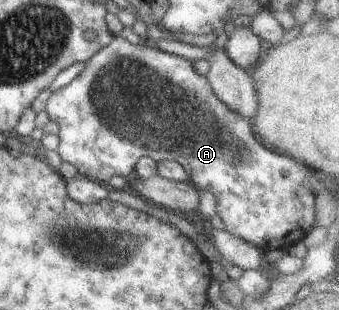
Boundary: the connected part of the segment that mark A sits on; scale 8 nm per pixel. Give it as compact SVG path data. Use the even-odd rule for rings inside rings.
M114 36L104 48L101 48L88 60L85 60L84 68L78 73L78 76L75 76L68 84L50 94L50 98L46 100L43 110L48 114L49 120L58 124L58 144L55 150L60 156L61 162L66 161L72 164L80 176L86 175L107 186L108 179L114 175L128 176L134 170L136 161L139 158L150 157L157 163L159 161L174 161L188 173L190 183L200 191L208 191L215 198L215 214L224 224L224 231L235 236L238 240L243 240L246 244L257 246L262 250L281 249L286 251L288 247L301 240L306 231L313 226L316 193L311 184L315 181L317 175L297 160L273 153L270 149L263 147L251 131L250 119L231 111L221 100L218 100L218 97L211 91L206 77L198 74L192 67L191 61L184 57L164 52L149 42L143 45L131 44L119 36Z

